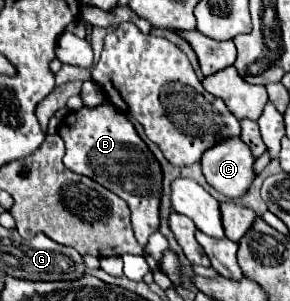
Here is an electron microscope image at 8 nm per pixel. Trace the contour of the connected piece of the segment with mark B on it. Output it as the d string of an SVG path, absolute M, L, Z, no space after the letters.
M99 105L99 107L83 107L79 111L71 111L65 115L65 119L59 125L59 135L65 141L65 157L63 163L67 169L87 175L105 189L113 191L115 195L123 197L123 201L131 209L131 223L135 231L135 239L145 247L149 241L149 235L159 229L159 205L163 195L163 171L155 155L149 151L147 143L137 135L135 125L127 119L125 113L121 113L115 105Z

